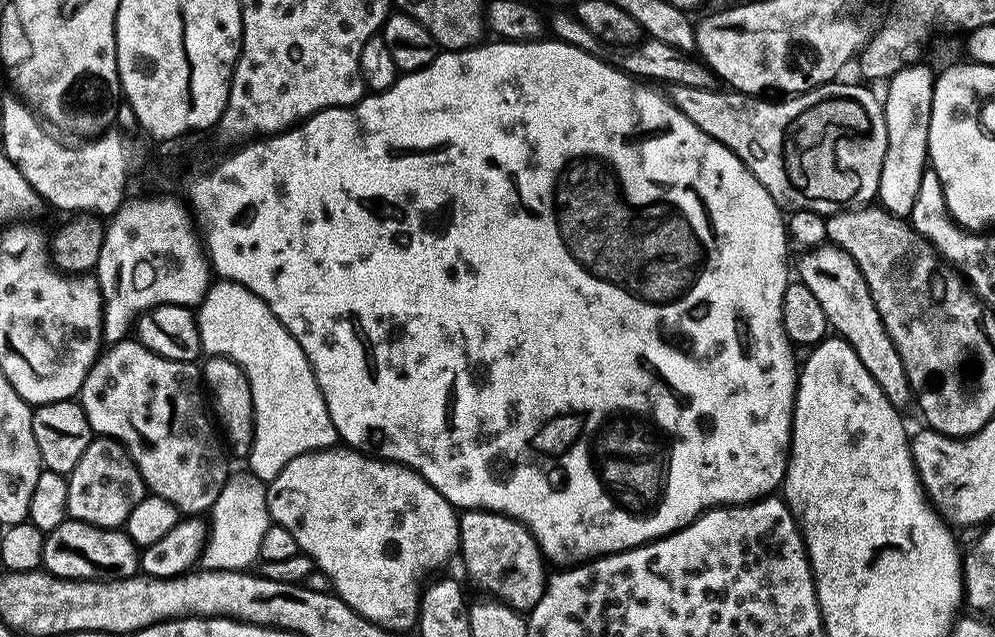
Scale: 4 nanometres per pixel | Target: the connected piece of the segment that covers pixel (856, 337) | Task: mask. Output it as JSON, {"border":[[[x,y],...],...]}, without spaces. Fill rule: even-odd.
{"border":[[[824,242],[819,246],[809,247],[801,252],[804,253],[801,254],[800,261],[797,264],[795,261],[794,264],[795,275],[796,272],[800,275],[797,276],[799,283],[810,286],[814,298],[818,298],[818,303],[821,304],[822,310],[826,310],[826,318],[831,331],[839,339],[845,340],[854,350],[854,354],[858,354],[862,366],[866,366],[866,370],[870,370],[870,378],[874,378],[874,382],[878,382],[878,386],[882,386],[882,394],[886,394],[886,398],[890,398],[892,405],[901,410],[907,409],[907,404],[911,405],[914,397],[910,382],[906,378],[906,370],[902,366],[902,358],[898,354],[890,334],[884,328],[882,318],[874,306],[874,298],[858,270],[858,266],[854,262],[854,258],[850,258],[850,254],[846,254],[831,242]]]}

